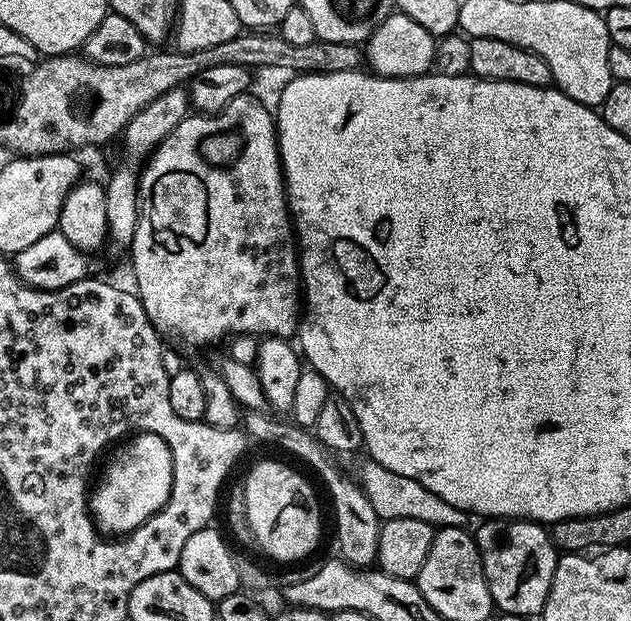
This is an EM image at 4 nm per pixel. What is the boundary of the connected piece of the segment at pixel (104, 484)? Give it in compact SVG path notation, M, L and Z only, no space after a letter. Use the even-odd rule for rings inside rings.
M138 432L128 437L120 446L114 447L112 452L113 457L97 489L96 484L92 489L88 502L93 522L98 529L110 537L120 538L143 526L147 518L154 516L165 505L173 489L173 463L167 442L163 442L159 434L150 432Z

